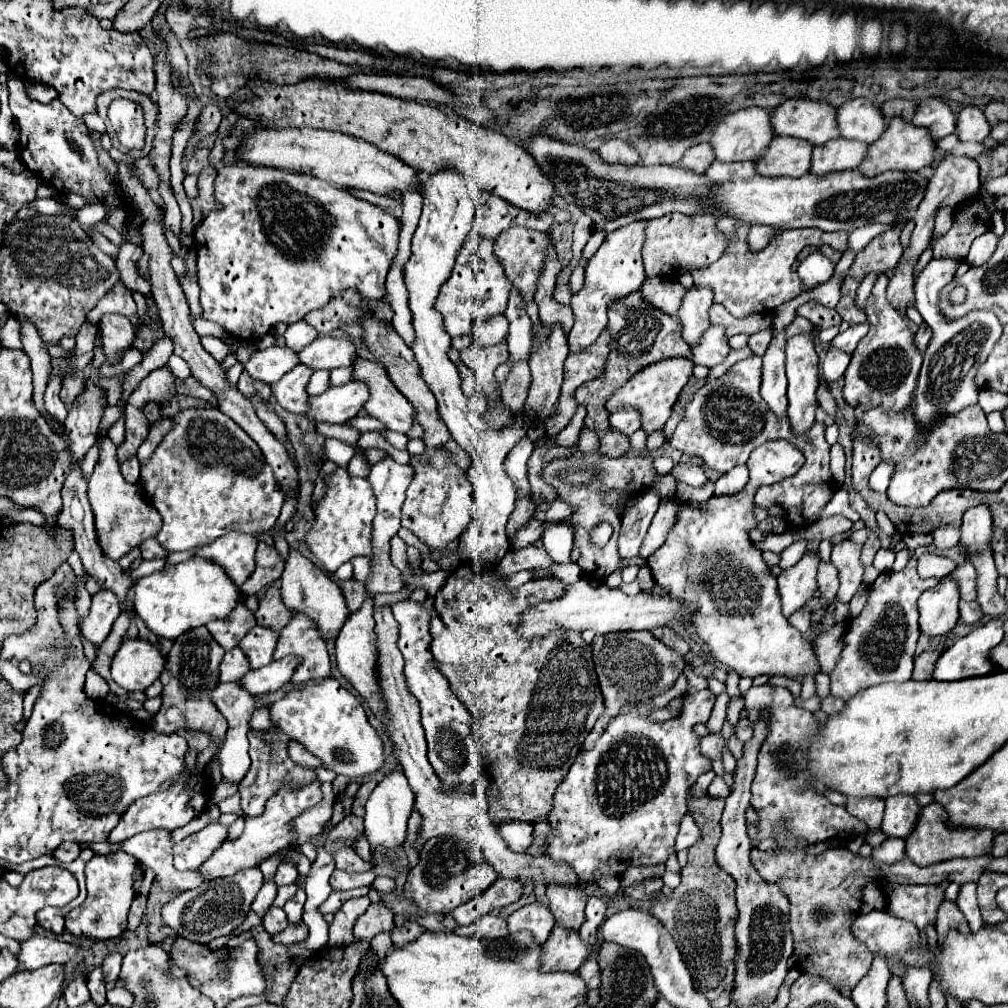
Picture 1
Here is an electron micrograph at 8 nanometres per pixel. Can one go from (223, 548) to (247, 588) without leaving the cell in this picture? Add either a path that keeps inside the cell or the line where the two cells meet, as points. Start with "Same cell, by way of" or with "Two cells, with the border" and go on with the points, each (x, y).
Two cells, with the border (239, 587), (243, 582), (246, 582), (247, 578), (251, 576), (251, 574), (255, 571), (255, 552), (259, 541)

